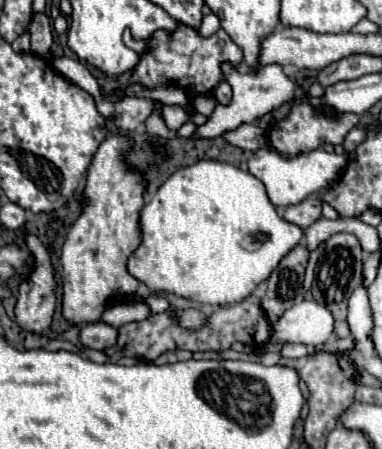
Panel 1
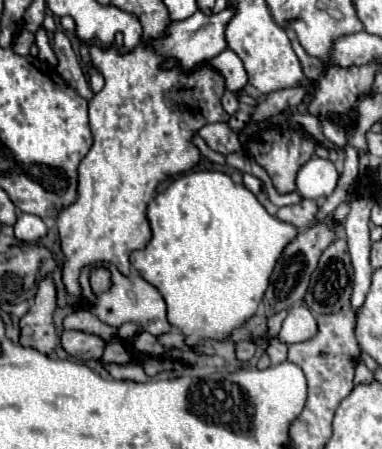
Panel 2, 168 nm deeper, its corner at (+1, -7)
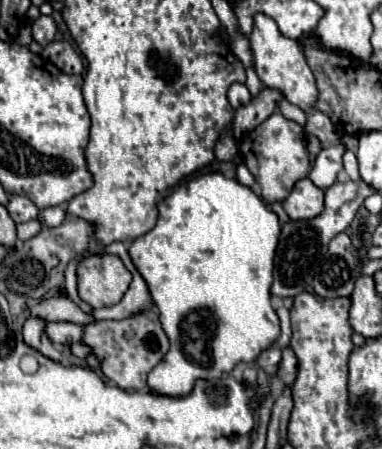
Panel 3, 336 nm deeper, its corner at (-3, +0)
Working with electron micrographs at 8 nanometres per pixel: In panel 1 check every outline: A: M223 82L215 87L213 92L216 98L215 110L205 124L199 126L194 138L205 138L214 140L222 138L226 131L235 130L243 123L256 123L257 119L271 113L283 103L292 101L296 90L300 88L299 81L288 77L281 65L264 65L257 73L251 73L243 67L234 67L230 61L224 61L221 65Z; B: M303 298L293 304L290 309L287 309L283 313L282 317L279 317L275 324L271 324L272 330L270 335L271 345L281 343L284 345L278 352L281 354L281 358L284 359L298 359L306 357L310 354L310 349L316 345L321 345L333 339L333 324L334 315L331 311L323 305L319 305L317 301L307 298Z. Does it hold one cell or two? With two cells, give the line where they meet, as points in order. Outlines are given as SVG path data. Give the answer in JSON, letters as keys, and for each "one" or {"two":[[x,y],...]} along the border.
{"A":{"two":[[224,80],[231,89],[231,97],[226,104],[217,103]]},"B":{"two":[[283,344],[301,343],[309,349]]}}

